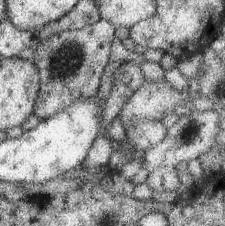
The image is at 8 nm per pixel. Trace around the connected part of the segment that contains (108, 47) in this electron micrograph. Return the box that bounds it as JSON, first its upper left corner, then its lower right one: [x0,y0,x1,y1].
[33,18,115,121]

